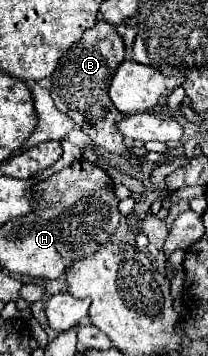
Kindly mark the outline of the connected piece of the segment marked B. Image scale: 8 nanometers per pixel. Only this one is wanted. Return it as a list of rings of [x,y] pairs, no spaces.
[[[97,21],[95,27],[83,33],[83,39],[77,41],[57,63],[55,73],[51,75],[53,85],[51,85],[51,97],[63,113],[67,113],[81,129],[91,137],[91,141],[109,151],[117,153],[121,157],[133,159],[135,155],[127,145],[123,143],[123,135],[117,131],[117,123],[125,119],[121,111],[115,109],[115,105],[109,99],[109,85],[111,79],[119,67],[119,63],[125,59],[125,45],[115,27],[111,27],[105,21]]]

